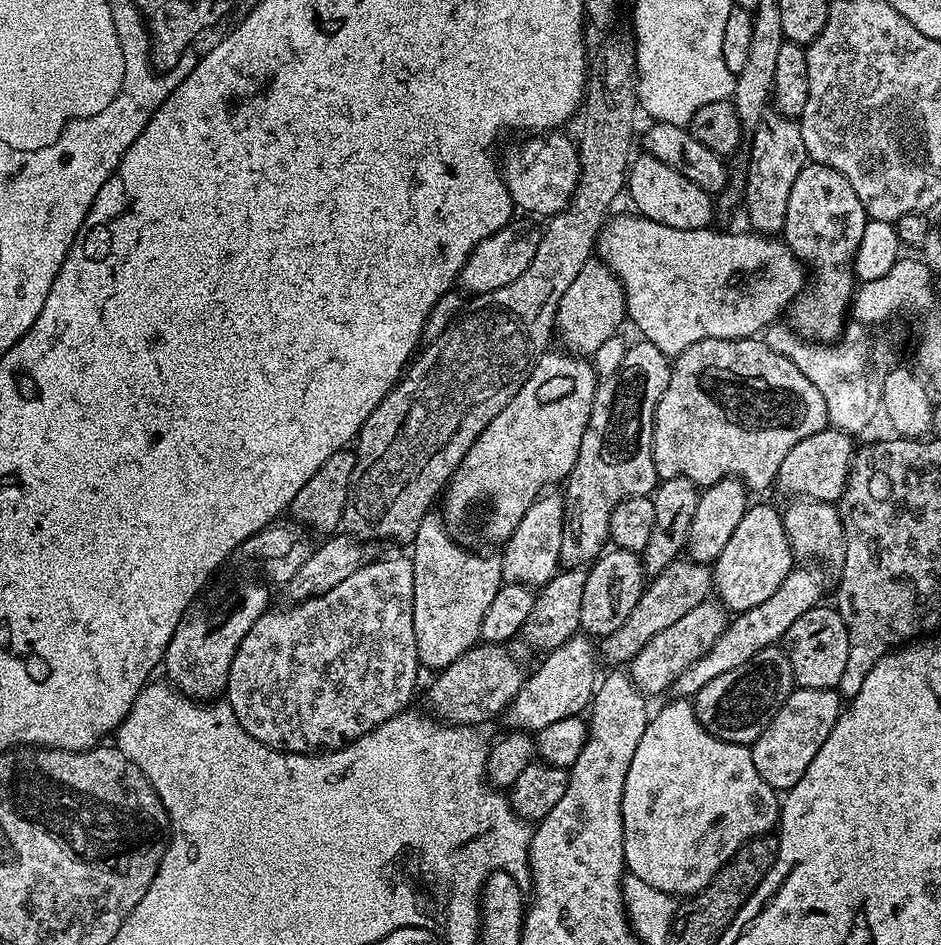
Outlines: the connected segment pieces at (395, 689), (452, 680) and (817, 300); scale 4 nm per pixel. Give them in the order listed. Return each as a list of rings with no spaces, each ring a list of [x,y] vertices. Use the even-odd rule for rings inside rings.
[[[407,555],[396,556],[393,560],[375,560],[376,559],[373,559],[371,562],[361,566],[358,570],[354,570],[354,574],[350,574],[350,578],[345,578],[343,582],[338,582],[338,586],[334,586],[334,590],[326,590],[326,594],[293,603],[291,606],[288,606],[292,608],[284,608],[281,612],[275,612],[275,610],[263,612],[258,618],[258,622],[254,622],[254,626],[250,626],[250,634],[246,634],[246,638],[242,638],[242,642],[234,654],[234,662],[230,666],[230,678],[228,679],[228,687],[226,689],[226,703],[234,710],[234,714],[238,718],[238,722],[241,726],[243,726],[259,744],[265,744],[267,748],[275,748],[278,752],[306,752],[309,754],[321,750],[341,748],[344,744],[349,744],[358,738],[362,738],[362,734],[374,730],[382,722],[394,718],[399,712],[405,711],[405,709],[411,705],[408,703],[411,702],[412,695],[416,692],[416,675],[422,672],[422,665],[418,658],[418,646],[414,642],[414,570],[412,569],[412,561]]]
[[[478,643],[462,658],[450,662],[435,673],[436,681],[428,688],[428,708],[437,721],[447,725],[481,726],[496,715],[507,713],[510,702],[526,679],[526,668],[508,653],[502,644]]]
[[[819,162],[804,165],[790,190],[790,206],[786,206],[786,222],[782,233],[784,243],[800,259],[805,269],[812,271],[813,268],[816,271],[816,277],[807,281],[804,291],[788,306],[786,324],[797,336],[813,342],[836,342],[845,335],[844,319],[849,319],[852,297],[858,287],[854,271],[856,251],[868,221],[869,217],[858,200],[858,194],[854,194],[854,186],[837,168]]]

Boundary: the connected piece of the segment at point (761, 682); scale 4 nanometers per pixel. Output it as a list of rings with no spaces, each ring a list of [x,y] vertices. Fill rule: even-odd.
[[[773,646],[762,650],[759,658],[738,670],[718,674],[714,682],[706,682],[694,698],[696,720],[705,730],[731,744],[750,746],[770,726],[774,714],[782,710],[786,698],[794,690],[794,681],[788,655],[783,647]]]

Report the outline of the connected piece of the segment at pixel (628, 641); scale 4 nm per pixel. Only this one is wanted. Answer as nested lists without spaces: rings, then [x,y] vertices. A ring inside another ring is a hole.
[[[681,558],[670,562],[666,570],[662,570],[658,575],[651,577],[647,581],[642,598],[638,606],[634,606],[630,618],[614,630],[614,634],[603,637],[598,644],[598,656],[604,660],[608,666],[627,665],[654,634],[662,634],[673,622],[678,622],[685,614],[690,614],[694,606],[705,603],[713,595],[712,568],[707,564],[700,564],[691,558]]]

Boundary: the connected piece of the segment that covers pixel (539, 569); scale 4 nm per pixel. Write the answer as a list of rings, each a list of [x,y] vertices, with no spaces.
[[[545,494],[537,498],[522,514],[522,522],[514,530],[508,543],[503,545],[500,565],[505,581],[510,584],[524,584],[527,588],[539,590],[550,578],[554,578],[561,567],[562,526],[564,525],[563,495]]]

